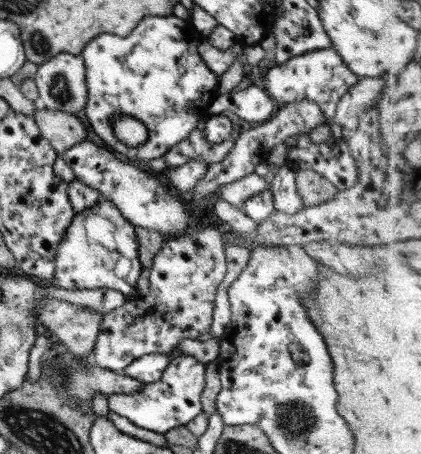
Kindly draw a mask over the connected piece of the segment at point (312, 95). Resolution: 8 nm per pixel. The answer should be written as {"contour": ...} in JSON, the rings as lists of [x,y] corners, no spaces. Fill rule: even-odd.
{"contour":[[[333,48],[311,50],[301,55],[294,55],[287,58],[283,63],[275,64],[266,71],[264,75],[263,88],[274,103],[292,104],[301,100],[312,101],[328,112],[339,101],[339,98],[358,80],[358,76],[347,69],[343,60],[337,55]]]}

